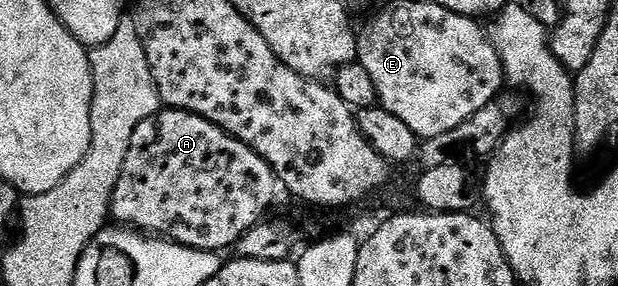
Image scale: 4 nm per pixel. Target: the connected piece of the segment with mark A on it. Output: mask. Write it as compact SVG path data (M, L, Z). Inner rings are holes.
M162 109L157 114L147 117L147 121L143 121L135 129L135 137L131 137L131 149L127 149L127 161L123 161L123 173L119 173L119 181L115 185L115 193L111 197L109 213L118 224L140 229L154 237L167 239L170 243L194 247L200 251L221 253L224 252L224 247L232 248L252 227L257 226L266 218L265 210L272 205L277 191L279 192L277 176L274 175L271 165L267 165L267 161L263 161L263 157L259 157L259 153L255 153L255 149L251 149L243 141L229 135L223 128L215 126L211 121L198 115L192 115L190 111Z

